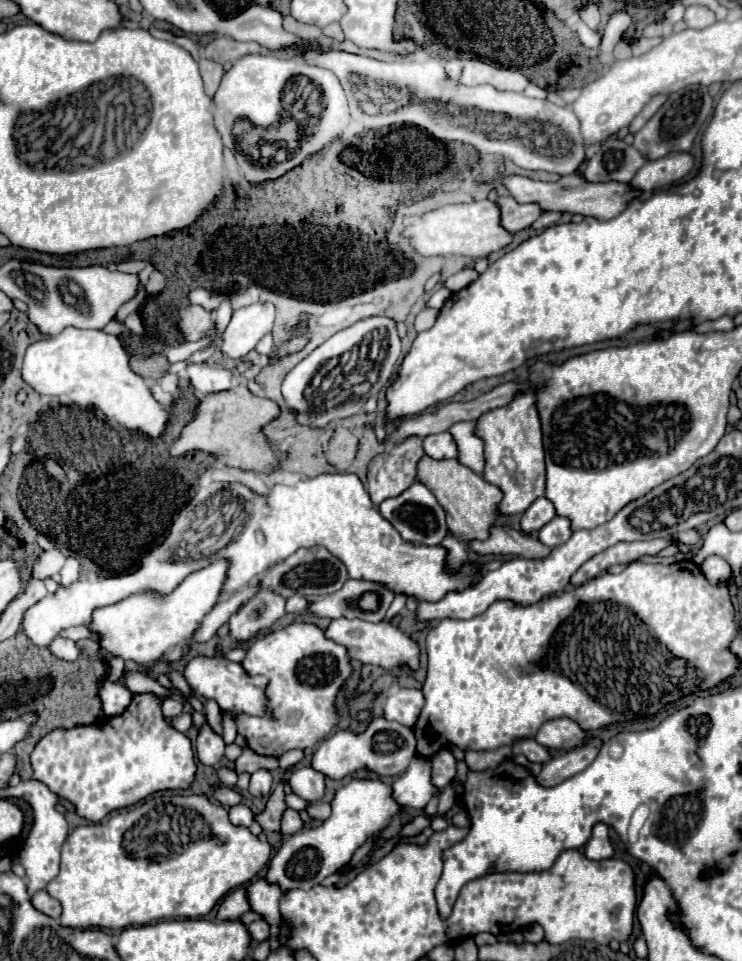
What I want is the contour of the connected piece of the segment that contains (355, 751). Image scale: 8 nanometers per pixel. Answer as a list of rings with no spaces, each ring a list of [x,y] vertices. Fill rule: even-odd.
[[[374,716],[368,720],[362,732],[338,730],[330,738],[326,738],[314,752],[312,768],[332,780],[342,780],[348,774],[354,774],[362,768],[368,768],[378,776],[400,776],[410,766],[414,756],[416,756],[416,738],[412,728],[402,726],[400,722],[394,720],[386,720],[384,716]]]

